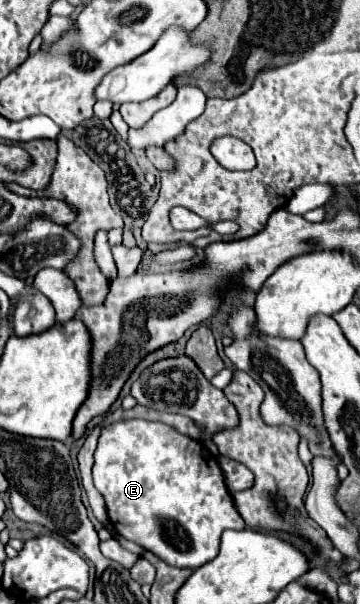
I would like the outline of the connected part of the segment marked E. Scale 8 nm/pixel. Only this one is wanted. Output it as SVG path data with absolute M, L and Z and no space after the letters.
M130 419L104 427L96 463L92 467L94 487L106 501L108 517L118 535L142 545L172 567L196 569L218 555L220 535L226 529L244 529L244 519L234 507L232 495L224 483L218 459L200 443L160 421Z

